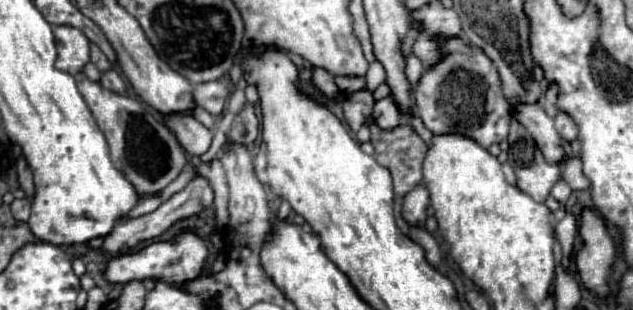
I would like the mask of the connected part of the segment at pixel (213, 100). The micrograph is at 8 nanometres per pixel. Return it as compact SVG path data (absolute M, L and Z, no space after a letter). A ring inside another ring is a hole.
M208 81L208 83L194 85L194 101L214 117L222 115L228 95L230 91L222 81Z

